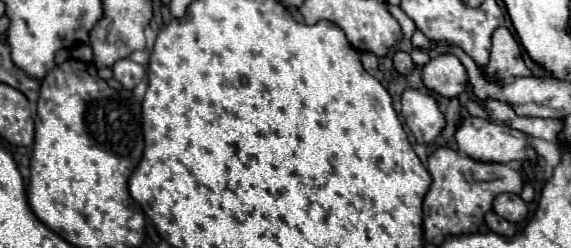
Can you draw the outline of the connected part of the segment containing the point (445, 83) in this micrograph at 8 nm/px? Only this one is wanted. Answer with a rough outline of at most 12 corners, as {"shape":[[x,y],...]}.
{"shape":[[452,54],[422,68],[430,92],[454,98],[466,90],[468,74]]}

